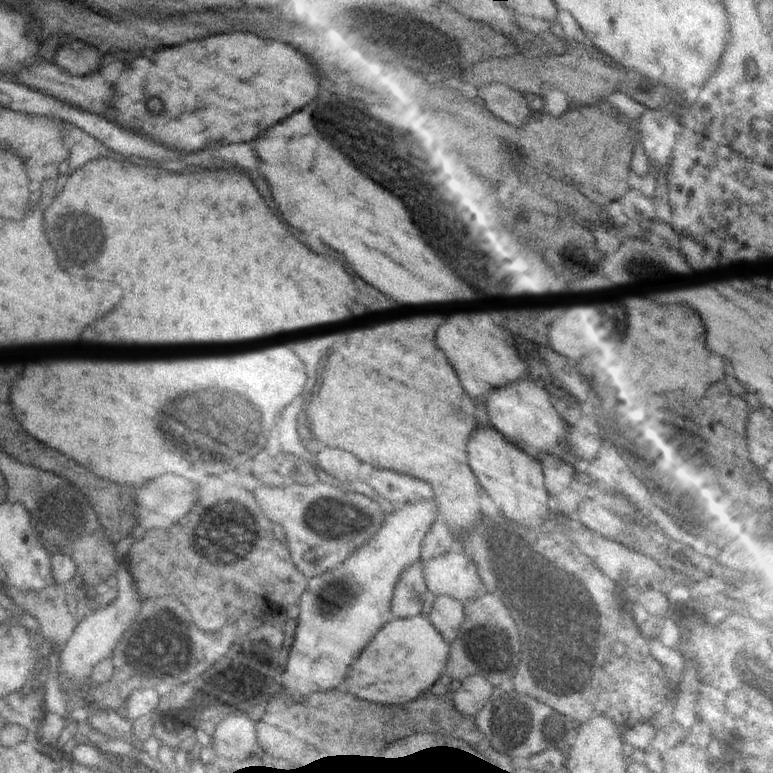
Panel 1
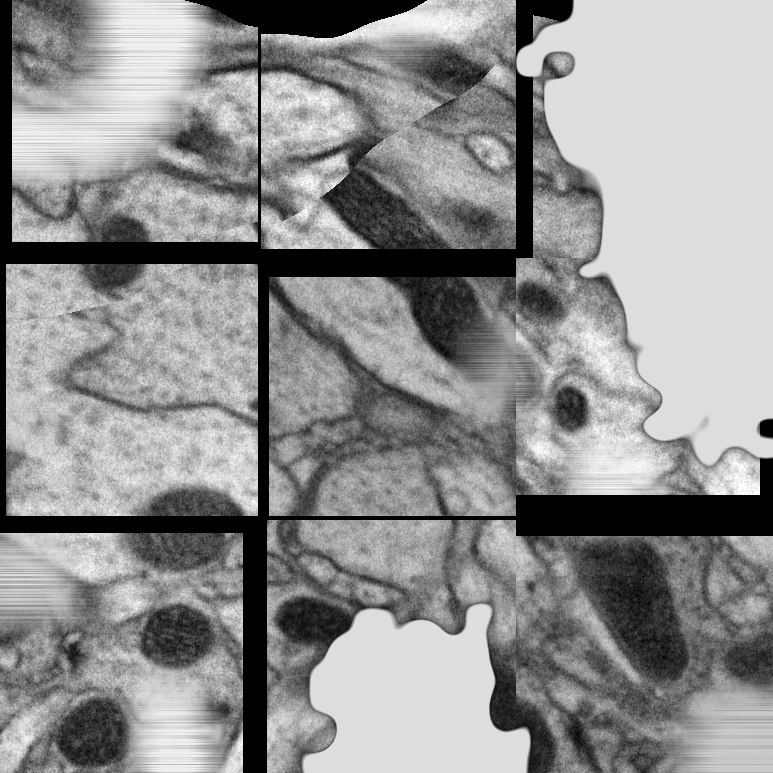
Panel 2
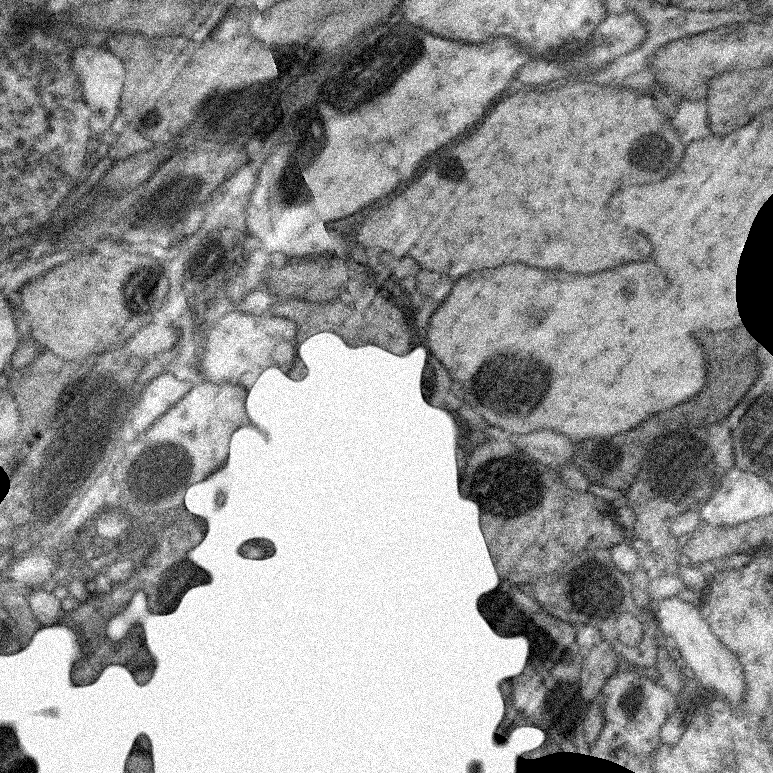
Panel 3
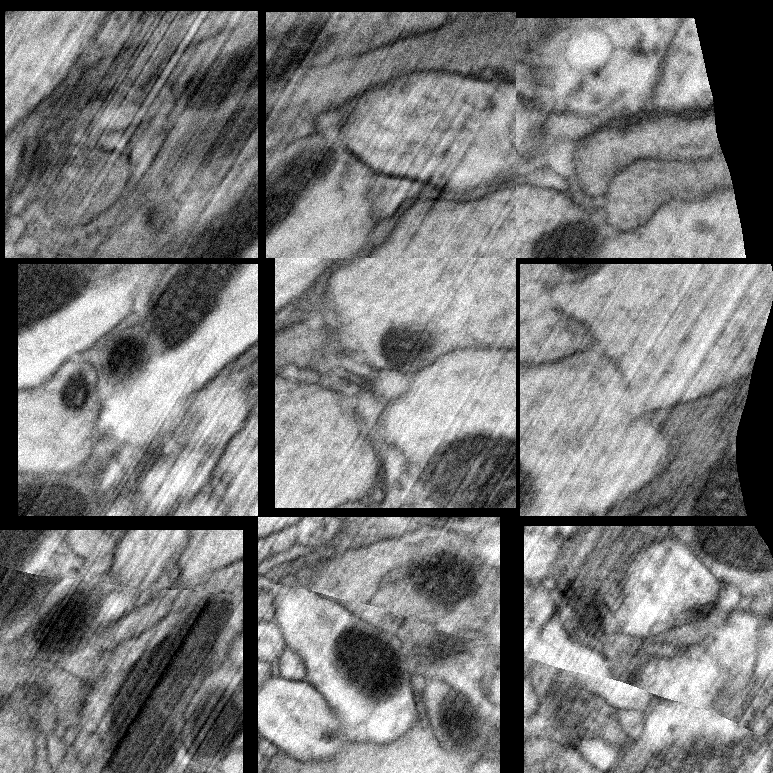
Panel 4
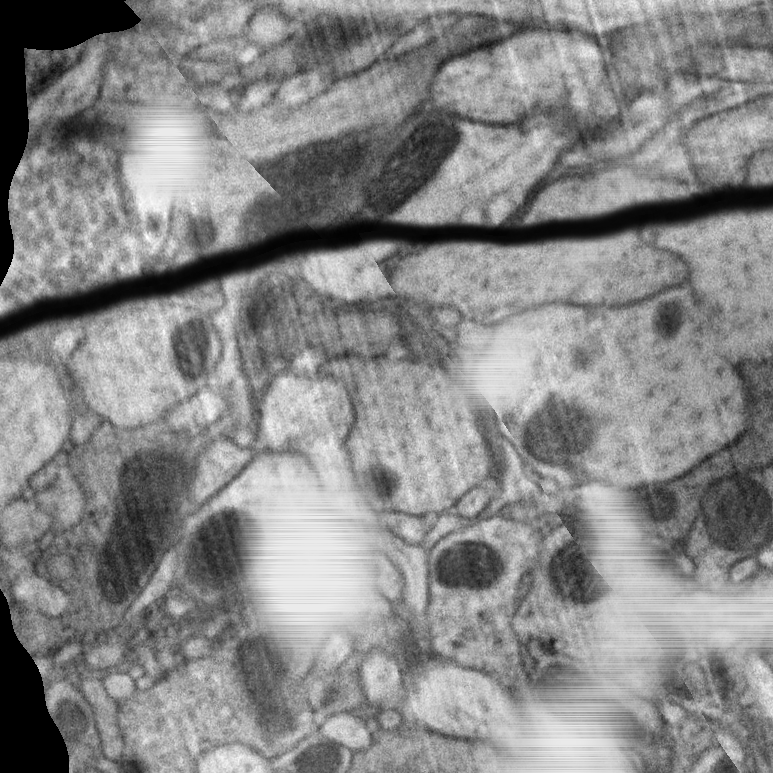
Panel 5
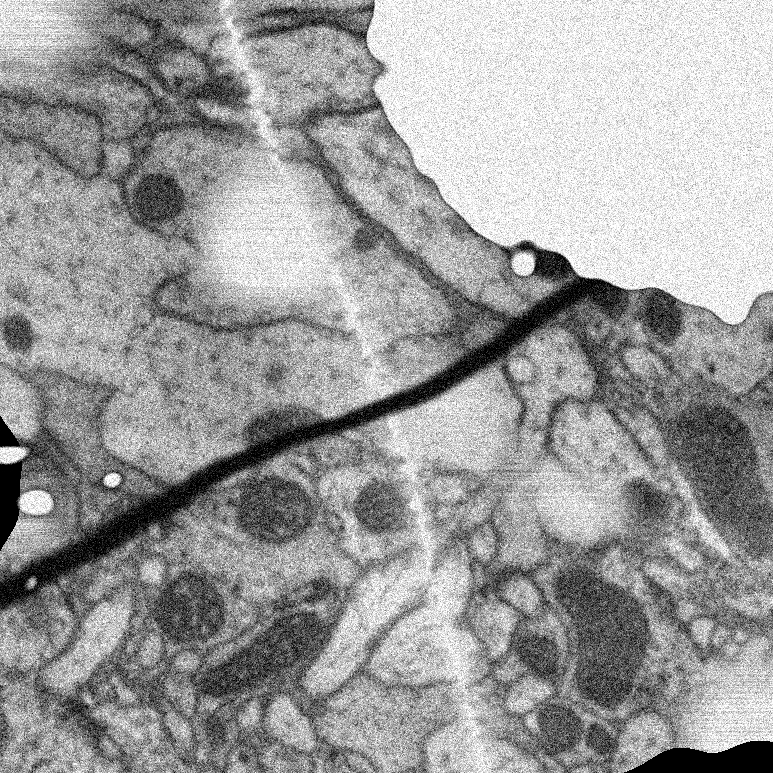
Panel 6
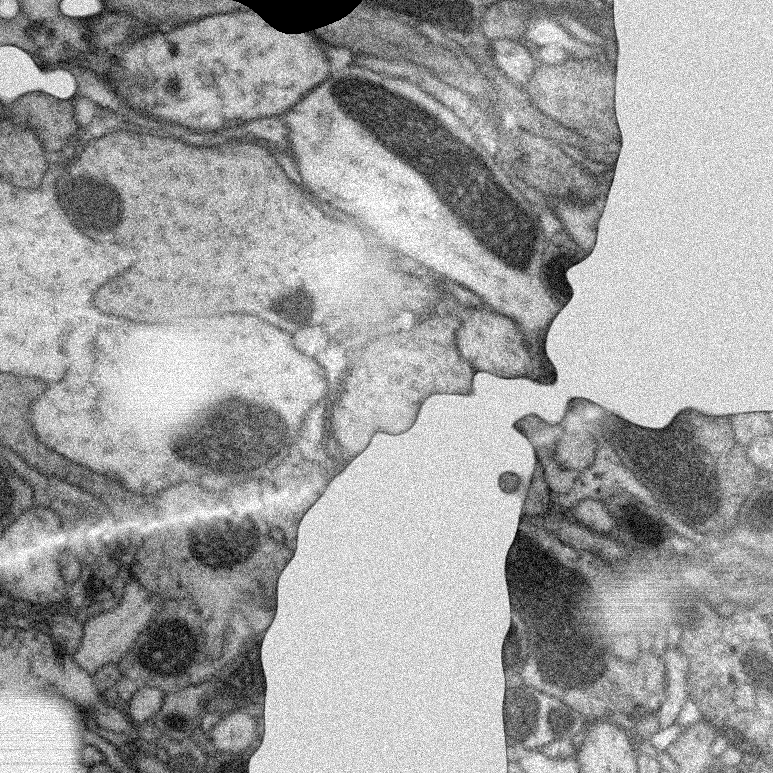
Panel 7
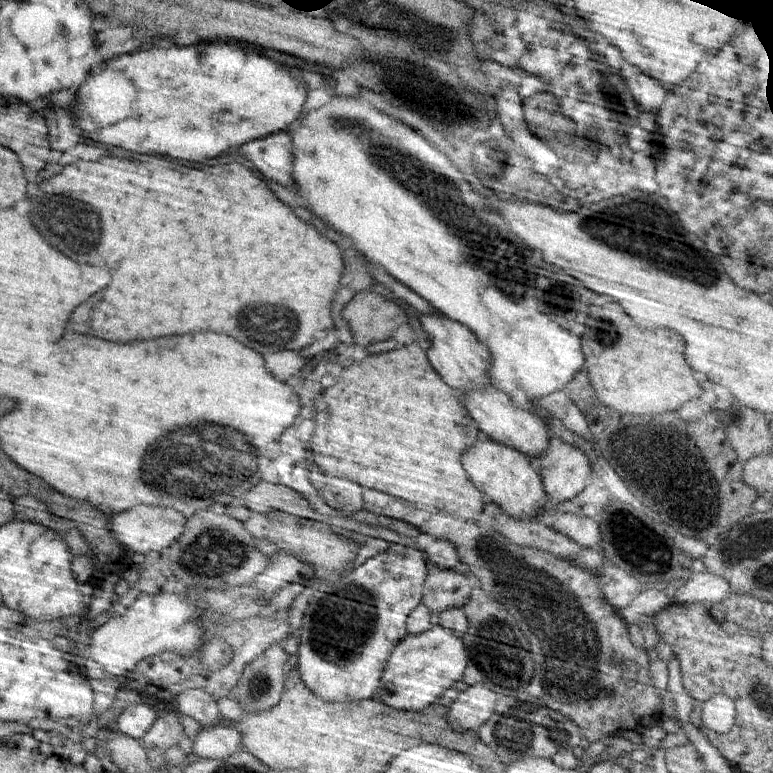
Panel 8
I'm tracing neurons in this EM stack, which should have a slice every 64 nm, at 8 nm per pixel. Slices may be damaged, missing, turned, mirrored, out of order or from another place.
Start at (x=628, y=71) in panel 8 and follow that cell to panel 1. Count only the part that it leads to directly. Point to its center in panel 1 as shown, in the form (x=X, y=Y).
(x=656, y=128)

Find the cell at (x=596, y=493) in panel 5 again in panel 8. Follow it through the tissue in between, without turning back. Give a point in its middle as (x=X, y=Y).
(x=146, y=529)

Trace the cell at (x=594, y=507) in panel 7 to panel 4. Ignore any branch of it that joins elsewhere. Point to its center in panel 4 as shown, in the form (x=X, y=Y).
(x=114, y=606)

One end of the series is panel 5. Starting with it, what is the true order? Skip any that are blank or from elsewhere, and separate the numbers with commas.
5, 3, 6, 2, 1, 7, 4, 8

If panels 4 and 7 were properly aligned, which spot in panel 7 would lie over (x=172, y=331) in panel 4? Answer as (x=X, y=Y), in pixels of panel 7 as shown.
(x=520, y=254)

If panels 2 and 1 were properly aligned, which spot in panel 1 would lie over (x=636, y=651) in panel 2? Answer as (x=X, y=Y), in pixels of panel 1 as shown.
(x=672, y=506)

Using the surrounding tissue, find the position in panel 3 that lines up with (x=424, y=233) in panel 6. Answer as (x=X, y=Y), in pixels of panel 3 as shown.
(x=396, y=156)

